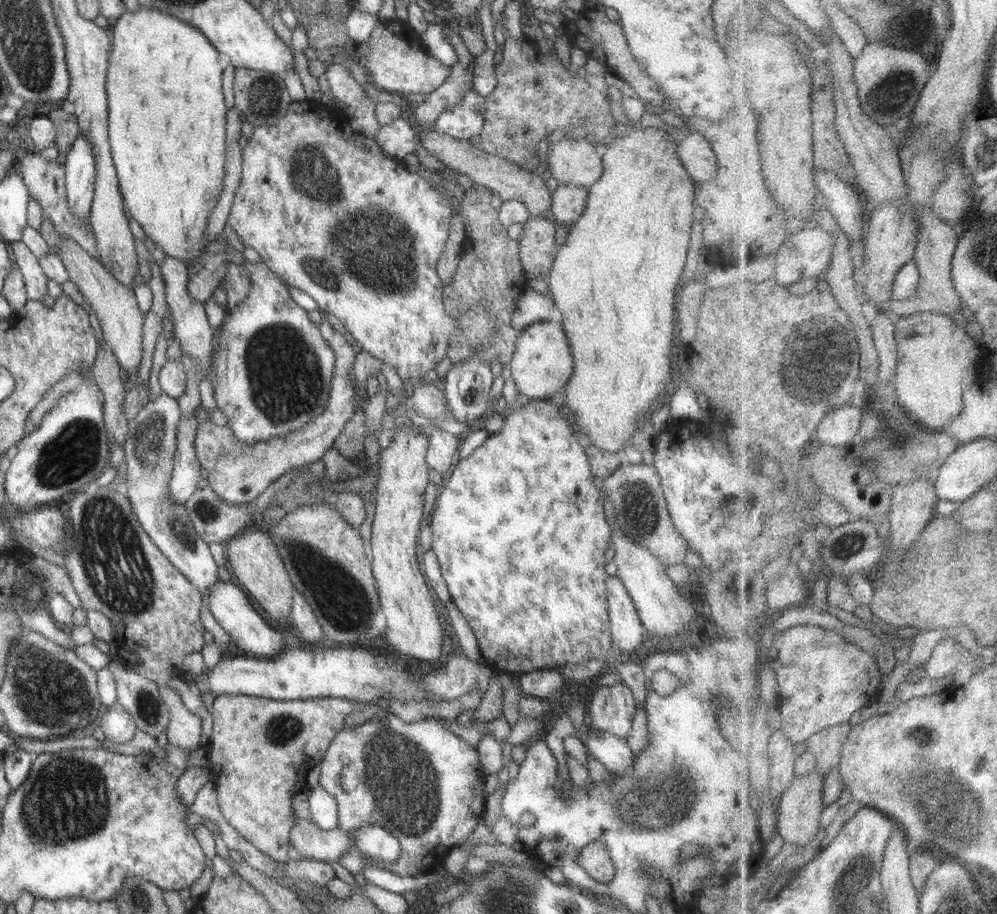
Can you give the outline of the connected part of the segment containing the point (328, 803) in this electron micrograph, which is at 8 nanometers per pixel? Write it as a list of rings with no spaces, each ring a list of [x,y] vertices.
[[[322,787],[308,788],[307,791],[311,821],[322,830],[338,828],[338,803],[334,796]]]

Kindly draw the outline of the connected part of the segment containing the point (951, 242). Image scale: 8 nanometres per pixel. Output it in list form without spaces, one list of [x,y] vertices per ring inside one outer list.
[[[915,206],[915,211],[921,218],[920,228],[922,228],[919,247],[915,256],[921,268],[922,282],[918,294],[914,298],[904,302],[892,300],[886,308],[898,318],[904,318],[905,315],[914,314],[916,311],[944,315],[953,314],[954,316],[956,313],[962,312],[962,304],[965,304],[953,275],[954,259],[959,247],[961,232],[956,232],[954,224],[946,222],[930,206]]]

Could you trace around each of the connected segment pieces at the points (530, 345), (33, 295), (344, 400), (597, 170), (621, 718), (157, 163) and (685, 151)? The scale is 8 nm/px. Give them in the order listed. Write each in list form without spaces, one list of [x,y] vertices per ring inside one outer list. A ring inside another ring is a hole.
[[[542,321],[530,324],[516,335],[515,351],[509,360],[511,377],[516,381],[520,393],[530,399],[549,400],[565,388],[574,368],[570,343],[563,326],[555,321]]]
[[[21,240],[12,242],[10,246],[12,246],[14,260],[21,270],[22,278],[24,278],[28,300],[42,301],[44,295],[48,294],[46,283],[49,278],[40,266],[39,260]]]
[[[322,320],[319,329],[336,355],[331,389],[323,414],[315,417],[296,432],[290,432],[286,436],[276,436],[272,440],[258,444],[242,442],[226,425],[216,425],[209,420],[198,422],[196,437],[194,437],[196,458],[207,470],[207,481],[212,490],[224,502],[230,504],[253,502],[282,474],[294,469],[306,469],[322,459],[325,453],[334,447],[336,438],[340,437],[345,426],[354,416],[357,404],[354,401],[352,370],[358,348],[348,344],[344,335],[336,331],[327,320]]]
[[[566,136],[548,147],[549,170],[559,184],[589,187],[603,175],[601,150],[588,138]]]
[[[626,683],[598,687],[588,706],[591,728],[611,732],[625,740],[636,710],[636,700]]]
[[[140,9],[136,12],[126,12],[116,20],[111,31],[112,48],[109,58],[108,71],[106,72],[105,89],[107,92],[108,107],[108,134],[111,146],[111,155],[117,172],[119,191],[123,198],[123,204],[128,208],[130,216],[138,222],[145,234],[145,240],[152,248],[159,246],[167,257],[175,258],[183,262],[189,269],[193,262],[197,262],[209,242],[203,241],[207,234],[206,227],[210,219],[210,213],[217,203],[217,196],[223,189],[225,171],[225,142],[227,110],[225,96],[222,89],[224,68],[218,63],[220,53],[210,41],[191,24],[180,21],[177,17],[158,11],[158,9]]]
[[[702,134],[686,136],[678,146],[678,156],[696,182],[708,182],[710,176],[718,170],[716,156]]]

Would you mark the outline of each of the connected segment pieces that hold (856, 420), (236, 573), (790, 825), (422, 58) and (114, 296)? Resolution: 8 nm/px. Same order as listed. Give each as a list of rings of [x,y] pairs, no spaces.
[[[851,403],[830,413],[819,427],[817,444],[845,446],[853,443],[864,424],[864,409]]]
[[[266,530],[245,531],[238,537],[228,541],[225,547],[226,565],[230,569],[233,580],[258,602],[267,616],[272,620],[286,620],[291,614],[295,588],[282,563],[282,557],[276,551],[276,545]]]
[[[816,771],[808,776],[800,776],[794,781],[792,788],[789,788],[777,804],[777,816],[774,820],[777,829],[782,834],[785,842],[794,843],[800,847],[806,847],[812,842],[822,827],[822,816],[826,810],[825,801],[825,777],[826,774]]]
[[[400,20],[379,21],[374,33],[360,49],[359,57],[362,66],[367,68],[370,82],[374,84],[374,91],[378,95],[427,95],[442,86],[451,72],[451,68],[442,66],[439,60],[428,54],[418,34]]]
[[[60,234],[60,240],[59,254],[68,271],[69,280],[78,286],[87,302],[88,309],[91,309],[93,314],[96,313],[98,319],[96,327],[99,335],[113,349],[121,368],[121,376],[126,380],[126,376],[131,376],[139,370],[144,359],[143,326],[145,314],[138,307],[138,301],[136,301],[133,290],[118,282],[98,259],[90,256],[69,236],[61,236]]]

